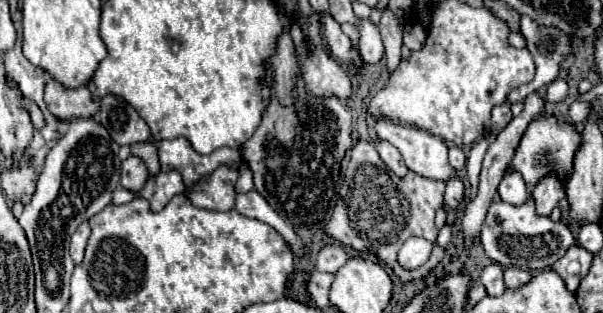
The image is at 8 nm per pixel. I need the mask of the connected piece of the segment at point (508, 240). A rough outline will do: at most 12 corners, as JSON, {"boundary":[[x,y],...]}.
{"boundary":[[496,199],[480,241],[502,267],[546,269],[574,245],[566,223]]}

